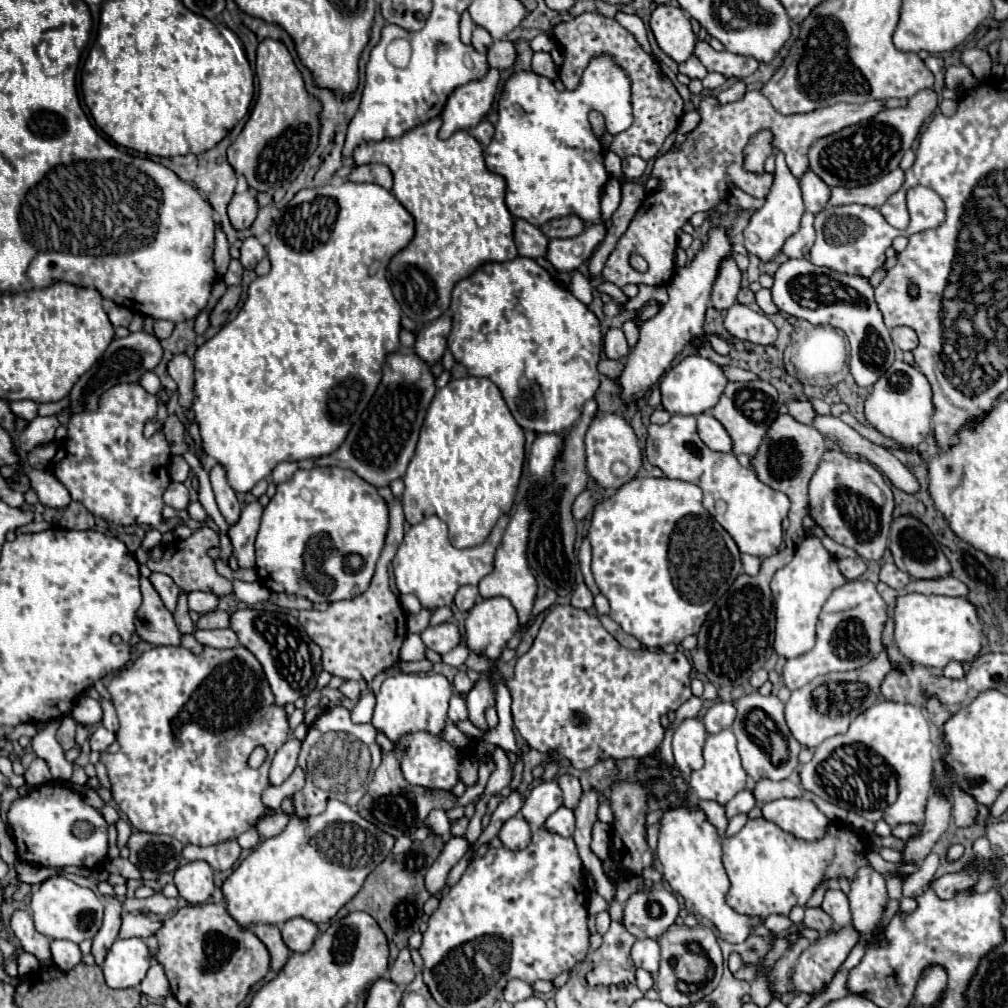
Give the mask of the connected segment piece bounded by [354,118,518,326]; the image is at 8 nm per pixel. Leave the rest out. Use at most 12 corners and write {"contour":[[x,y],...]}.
{"contour":[[442,120],[364,142],[416,236],[390,260],[402,312],[444,316],[454,284],[518,256],[504,178]]}

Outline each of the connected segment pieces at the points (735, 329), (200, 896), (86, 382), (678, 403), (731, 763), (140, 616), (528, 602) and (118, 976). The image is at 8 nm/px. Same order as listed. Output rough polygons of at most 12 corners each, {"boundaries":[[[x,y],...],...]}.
{"boundaries":[[[744,304],[726,310],[734,338],[774,344],[776,326]],[[188,862],[174,884],[190,904],[204,904],[214,892],[212,868]],[[146,332],[114,338],[74,384],[68,414],[98,410],[100,394],[140,382],[162,360]],[[688,356],[662,380],[670,414],[698,416],[718,402],[718,364]],[[732,730],[708,734],[688,784],[726,806],[746,790]],[[148,578],[136,634],[154,646],[180,646],[180,632]],[[522,502],[496,552],[494,570],[478,584],[482,598],[506,596],[526,633],[536,578],[526,564],[532,512]],[[142,938],[116,940],[102,964],[110,988],[136,988],[150,968]]]}

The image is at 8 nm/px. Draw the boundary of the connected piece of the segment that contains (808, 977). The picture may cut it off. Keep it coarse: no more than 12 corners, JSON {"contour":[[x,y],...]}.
{"contour":[[848,926],[810,944],[794,992],[820,992],[858,940]]}

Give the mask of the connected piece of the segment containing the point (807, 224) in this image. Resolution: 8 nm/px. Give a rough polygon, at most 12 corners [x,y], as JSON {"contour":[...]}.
{"contour":[[804,214],[800,230],[782,246],[788,258],[806,258],[814,244],[814,216]]}

